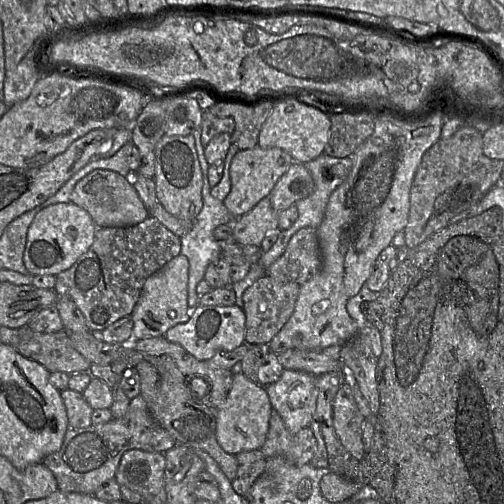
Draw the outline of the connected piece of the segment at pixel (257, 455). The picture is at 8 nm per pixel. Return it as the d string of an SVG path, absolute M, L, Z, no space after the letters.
M261 449L240 452L235 456L237 474L231 484L240 496L249 500L251 487L265 471L267 458Z

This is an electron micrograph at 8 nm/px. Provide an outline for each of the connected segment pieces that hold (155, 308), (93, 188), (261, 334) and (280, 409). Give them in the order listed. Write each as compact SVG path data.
M179 254L147 278L131 314L134 322L132 341L164 336L171 327L189 320L188 273L189 261L186 256Z
M95 169L80 179L73 189L70 202L85 209L97 228L133 226L149 216L148 209L132 184L131 176L106 169Z
M264 275L245 290L242 295L246 317L245 343L248 345L269 344L291 317L300 291L295 282L280 282Z
M284 369L281 377L275 383L265 387L273 410L280 414L291 433L297 433L305 427L310 427L318 398L315 377L304 371Z

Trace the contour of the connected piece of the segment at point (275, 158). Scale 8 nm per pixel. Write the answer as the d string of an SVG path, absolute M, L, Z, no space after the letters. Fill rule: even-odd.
M257 145L251 149L239 150L230 166L231 190L223 201L225 207L236 219L251 211L272 191L293 163L291 155L280 148L264 149Z

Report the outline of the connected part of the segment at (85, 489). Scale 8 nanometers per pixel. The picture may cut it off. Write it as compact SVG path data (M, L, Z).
M139 394L130 400L126 413L120 418L80 429L68 428L60 449L41 463L53 473L59 491L93 495L104 482L115 477L124 452L140 449L165 453L175 445L175 439L153 419Z

